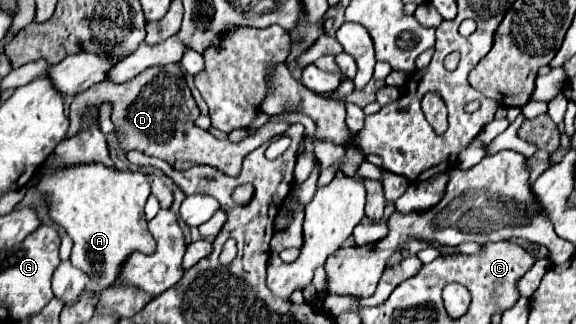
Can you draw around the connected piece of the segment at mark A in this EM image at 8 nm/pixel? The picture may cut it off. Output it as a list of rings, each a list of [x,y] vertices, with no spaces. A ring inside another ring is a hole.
[[[76,165],[56,171],[46,169],[36,187],[50,201],[52,221],[62,225],[74,241],[72,265],[92,279],[96,291],[116,285],[120,269],[132,253],[152,255],[156,251],[144,217],[144,203],[150,195],[150,183],[144,173],[128,173],[104,165]]]

